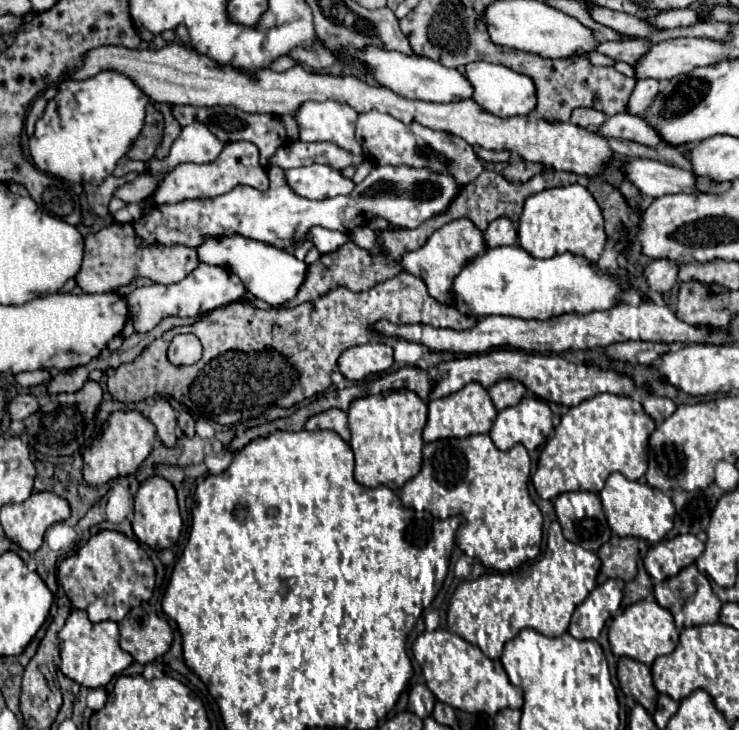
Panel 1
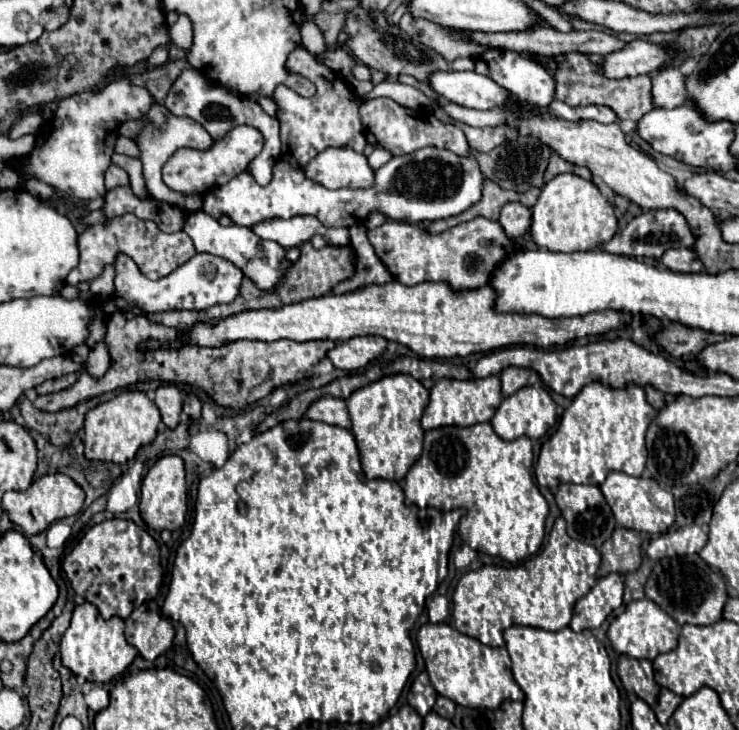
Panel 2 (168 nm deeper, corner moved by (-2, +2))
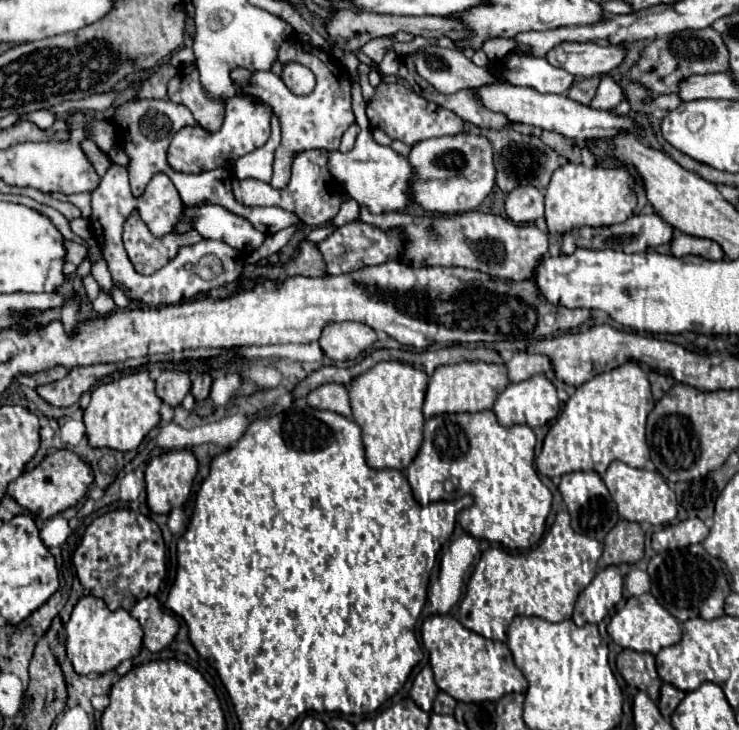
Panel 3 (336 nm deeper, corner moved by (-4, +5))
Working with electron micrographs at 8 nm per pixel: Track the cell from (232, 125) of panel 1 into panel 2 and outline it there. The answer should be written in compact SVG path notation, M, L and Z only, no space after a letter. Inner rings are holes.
M186 68L182 70L182 74L176 78L176 82L172 84L164 106L174 114L174 116L188 116L192 120L196 120L198 124L202 124L206 128L206 132L214 138L214 140L222 140L232 128L236 126L252 126L256 128L262 136L264 136L264 148L262 152L250 162L248 172L254 176L254 180L260 186L266 186L272 178L272 166L276 164L278 156L280 156L280 130L278 130L278 120L268 116L258 102L246 98L244 94L238 94L236 90L224 88L224 86L210 86L206 82L206 78L196 72L194 68Z

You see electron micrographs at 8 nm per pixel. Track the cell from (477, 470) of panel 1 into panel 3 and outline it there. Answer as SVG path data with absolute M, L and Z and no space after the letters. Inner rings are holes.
M492 409L476 413L444 413L426 419L424 441L406 469L408 483L416 495L416 501L446 501L470 495L474 499L470 509L464 509L458 515L458 521L464 531L476 539L488 539L504 545L506 549L530 549L534 547L546 531L546 520L552 505L550 489L540 481L534 466L536 435L528 425L510 425L504 427L498 423Z

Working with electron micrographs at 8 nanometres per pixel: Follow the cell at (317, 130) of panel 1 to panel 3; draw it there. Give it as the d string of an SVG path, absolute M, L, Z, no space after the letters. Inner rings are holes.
M284 41L280 47L280 63L288 61L298 61L316 75L316 91L312 91L306 97L296 97L278 75L272 71L254 71L248 83L234 83L238 95L256 95L262 101L266 101L274 113L280 119L282 125L282 143L276 149L276 161L274 161L274 177L272 177L272 187L284 187L288 183L288 169L292 163L294 151L306 151L306 149L326 149L326 151L336 151L340 147L340 137L342 133L354 123L354 113L352 113L352 99L350 99L350 77L344 67L336 59L332 59L328 53L322 49L310 47L308 43L298 43L298 41Z

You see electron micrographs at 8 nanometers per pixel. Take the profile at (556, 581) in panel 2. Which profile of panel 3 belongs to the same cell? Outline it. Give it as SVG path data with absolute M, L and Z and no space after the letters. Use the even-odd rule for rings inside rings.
M560 511L554 525L534 549L508 553L504 549L490 547L482 553L468 581L466 595L460 601L460 623L486 639L504 641L506 629L516 615L534 615L546 621L570 619L578 593L596 575L600 555L602 543L572 531L568 511Z

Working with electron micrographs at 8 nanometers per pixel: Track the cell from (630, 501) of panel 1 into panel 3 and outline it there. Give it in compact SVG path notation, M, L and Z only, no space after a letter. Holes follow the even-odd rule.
M614 461L602 479L604 479L604 483L606 483L616 507L618 507L618 513L624 519L636 521L636 523L646 521L652 525L666 525L676 517L676 495L666 485L664 477L658 471L634 469L622 461Z

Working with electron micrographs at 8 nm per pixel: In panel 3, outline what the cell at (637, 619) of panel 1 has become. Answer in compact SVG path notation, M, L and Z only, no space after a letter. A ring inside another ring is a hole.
M644 593L638 597L630 597L626 605L612 617L612 621L608 623L608 635L612 637L614 643L626 649L646 651L656 655L660 649L676 645L682 637L682 629L680 623L654 599L652 593Z

